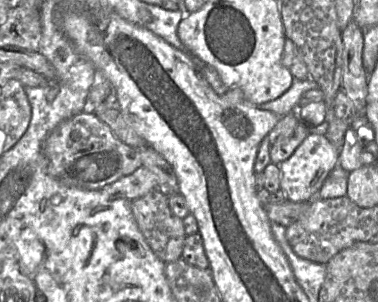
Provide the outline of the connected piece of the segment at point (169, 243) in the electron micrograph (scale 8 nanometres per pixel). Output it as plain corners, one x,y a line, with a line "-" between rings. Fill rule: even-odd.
153,189
146,195
131,201
131,208
138,229
153,253
168,264
181,258
186,238
183,220
175,216
168,205
168,197
158,189

